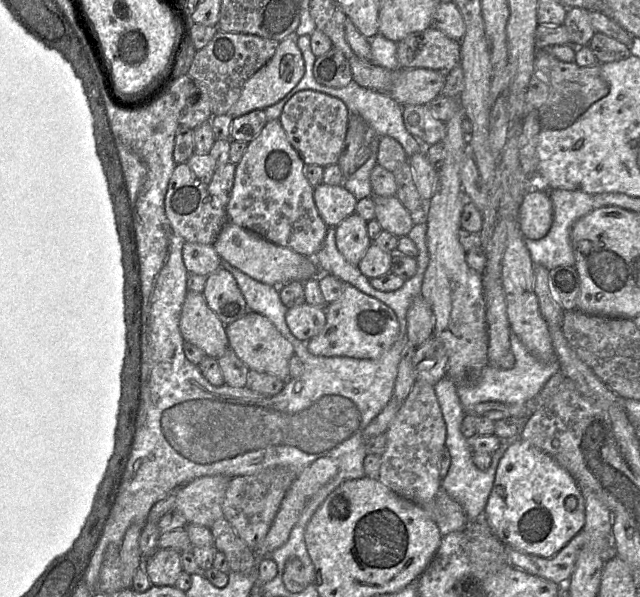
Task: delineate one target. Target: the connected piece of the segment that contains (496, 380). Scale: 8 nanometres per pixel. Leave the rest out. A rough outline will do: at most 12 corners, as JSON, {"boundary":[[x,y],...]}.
{"boundary":[[511,332],[511,369],[486,366],[459,384],[466,414],[478,403],[533,398],[559,369],[536,359]]}

